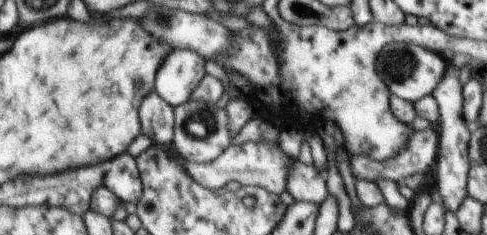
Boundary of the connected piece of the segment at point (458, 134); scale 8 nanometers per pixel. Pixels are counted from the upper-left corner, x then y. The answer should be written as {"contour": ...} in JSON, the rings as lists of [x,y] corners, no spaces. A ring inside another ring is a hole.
{"contour":[[[453,66],[444,72],[443,78],[430,94],[438,104],[438,122],[436,124],[438,134],[438,149],[436,150],[435,184],[437,192],[442,198],[442,205],[446,210],[455,212],[468,196],[466,191],[466,180],[468,177],[468,140],[470,139],[470,128],[462,119],[460,110],[462,107],[462,86],[457,80],[457,71]]]}

